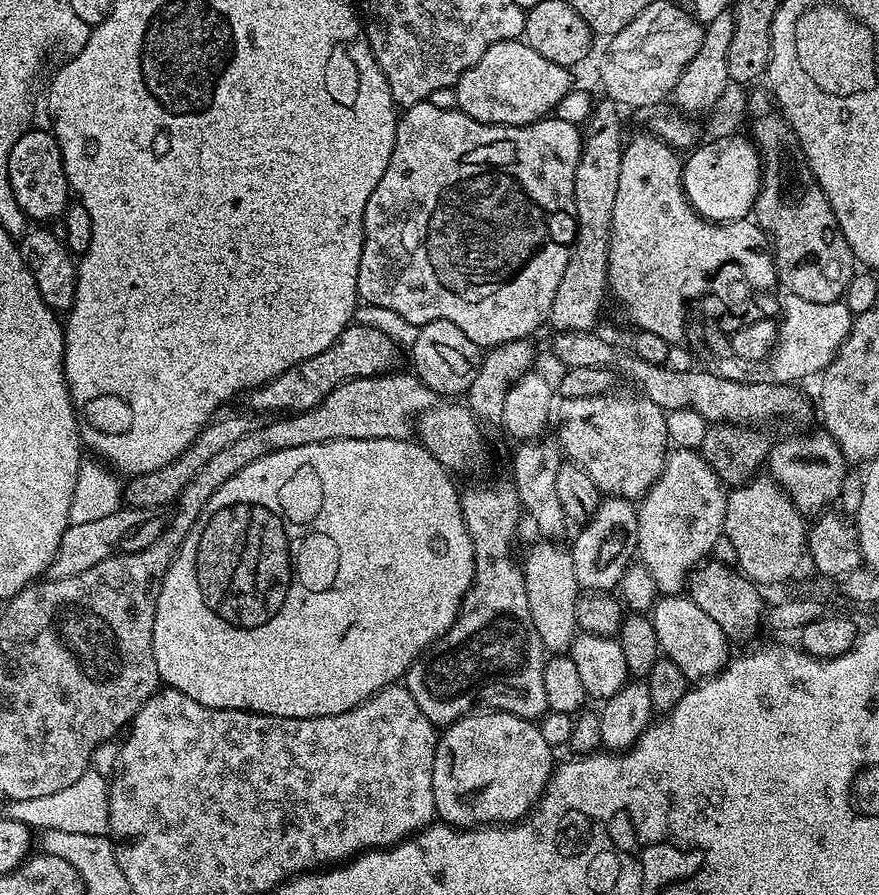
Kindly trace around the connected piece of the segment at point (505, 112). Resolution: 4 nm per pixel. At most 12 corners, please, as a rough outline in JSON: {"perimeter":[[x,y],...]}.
{"perimeter":[[523,39],[490,46],[454,85],[483,124],[532,124],[574,87]]}

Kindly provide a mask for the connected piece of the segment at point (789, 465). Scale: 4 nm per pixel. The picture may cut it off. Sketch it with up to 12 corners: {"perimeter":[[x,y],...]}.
{"perimeter":[[823,430],[768,449],[766,468],[801,514],[839,501],[850,471]]}

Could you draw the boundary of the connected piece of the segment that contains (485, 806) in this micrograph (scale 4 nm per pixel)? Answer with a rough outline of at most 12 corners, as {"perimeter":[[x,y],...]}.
{"perimeter":[[477,711],[434,750],[436,816],[515,824],[554,767],[533,721]]}

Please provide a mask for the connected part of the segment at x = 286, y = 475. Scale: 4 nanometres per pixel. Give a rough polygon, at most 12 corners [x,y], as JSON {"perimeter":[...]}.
{"perimeter":[[423,444],[278,450],[156,593],[161,681],[342,714],[474,578]]}

